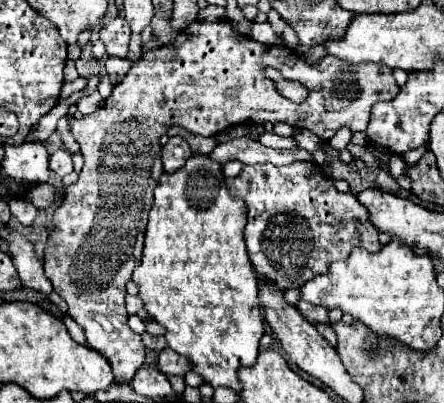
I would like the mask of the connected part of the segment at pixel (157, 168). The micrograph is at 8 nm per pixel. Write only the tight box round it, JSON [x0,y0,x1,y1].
[44,21,400,385]

